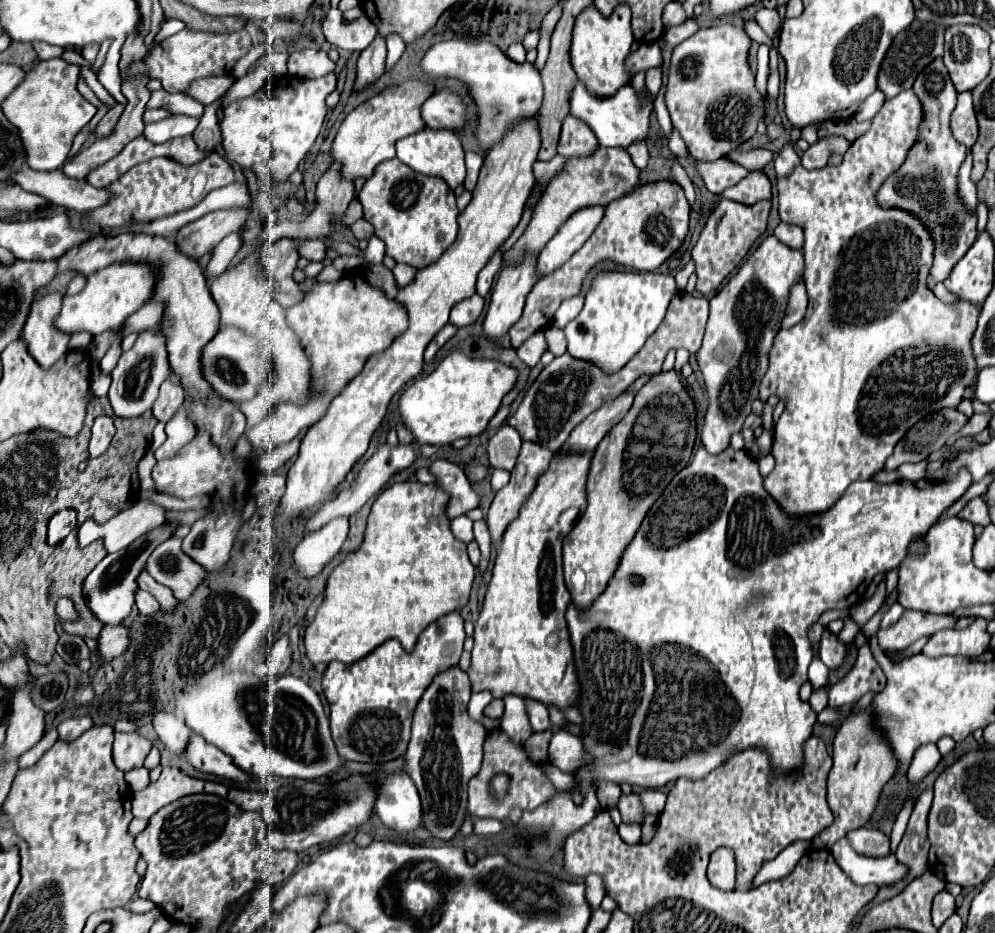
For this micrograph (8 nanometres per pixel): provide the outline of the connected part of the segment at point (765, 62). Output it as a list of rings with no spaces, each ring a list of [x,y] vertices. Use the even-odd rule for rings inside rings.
[[[767,44],[759,45],[759,54],[757,54],[757,88],[759,92],[767,92],[767,72],[769,72],[769,46]]]

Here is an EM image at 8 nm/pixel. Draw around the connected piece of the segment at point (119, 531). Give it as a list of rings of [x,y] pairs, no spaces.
[[[139,500],[135,506],[121,510],[105,524],[98,524],[93,519],[85,521],[79,528],[79,544],[87,546],[95,540],[103,540],[111,554],[127,548],[133,540],[161,524],[165,524],[165,508],[149,500]]]

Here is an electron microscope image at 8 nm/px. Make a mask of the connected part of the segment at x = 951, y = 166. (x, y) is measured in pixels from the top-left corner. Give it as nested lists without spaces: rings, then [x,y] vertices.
[[[941,58],[929,64],[923,74],[919,74],[913,90],[923,106],[919,138],[909,150],[903,166],[895,170],[877,190],[875,200],[881,208],[901,208],[923,220],[935,244],[929,276],[937,282],[943,282],[977,238],[977,216],[963,206],[957,194],[957,172],[967,156],[967,148],[955,140],[949,128],[949,116],[955,110],[957,92],[951,84],[951,78],[947,76],[947,68],[943,68]]]

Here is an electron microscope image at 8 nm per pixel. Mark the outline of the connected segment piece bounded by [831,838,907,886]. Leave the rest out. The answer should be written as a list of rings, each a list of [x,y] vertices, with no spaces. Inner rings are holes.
[[[841,838],[833,844],[831,854],[839,868],[859,886],[867,884],[897,884],[903,880],[903,874],[907,874],[907,868],[899,864],[895,856],[883,856],[883,858],[869,858],[857,854],[847,838]]]

